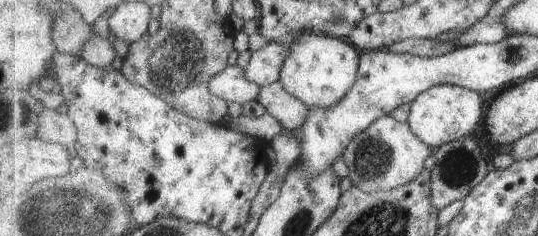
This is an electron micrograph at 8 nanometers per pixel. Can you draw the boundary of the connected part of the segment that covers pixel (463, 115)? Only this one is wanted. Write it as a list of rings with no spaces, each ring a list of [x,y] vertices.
[[[440,84],[427,89],[411,103],[409,122],[412,131],[431,148],[462,140],[472,135],[484,115],[484,101],[480,92],[454,84]]]

